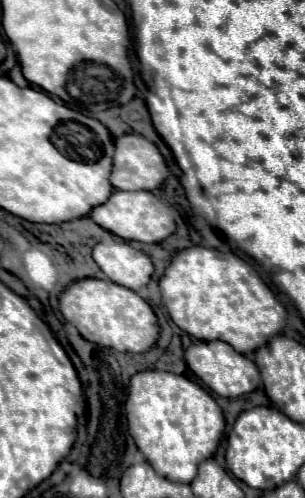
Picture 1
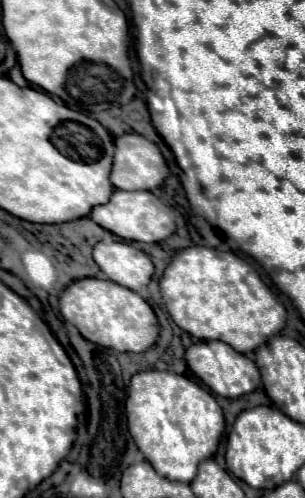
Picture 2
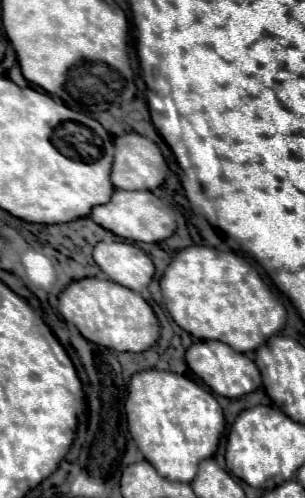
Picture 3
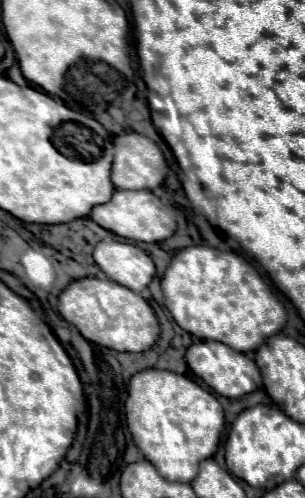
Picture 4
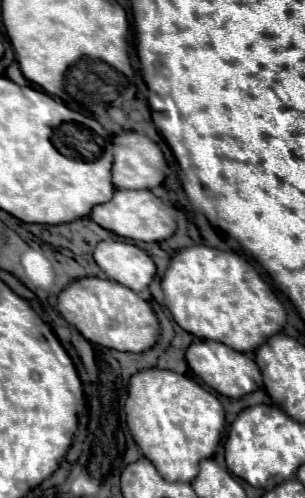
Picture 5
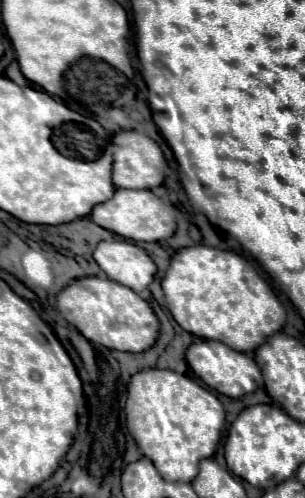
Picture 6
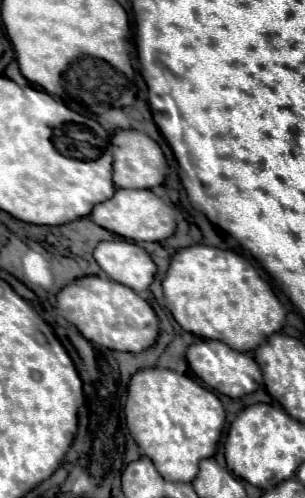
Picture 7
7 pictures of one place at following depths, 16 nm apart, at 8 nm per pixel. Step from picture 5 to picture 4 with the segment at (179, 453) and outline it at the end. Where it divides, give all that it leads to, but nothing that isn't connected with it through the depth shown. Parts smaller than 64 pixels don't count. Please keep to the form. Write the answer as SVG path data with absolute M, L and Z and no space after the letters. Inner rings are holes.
M142 370L130 378L126 400L128 430L140 452L170 482L192 482L200 460L210 458L224 430L224 410L214 394L170 370Z

